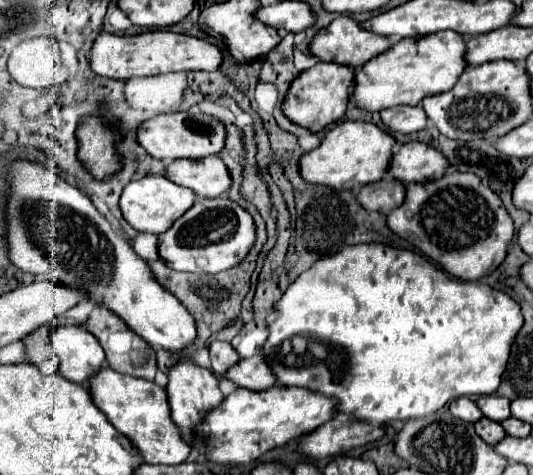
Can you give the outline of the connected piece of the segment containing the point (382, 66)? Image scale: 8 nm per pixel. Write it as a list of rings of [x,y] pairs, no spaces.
[[[451,30],[399,40],[355,72],[351,100],[357,108],[367,112],[381,112],[393,106],[417,106],[425,96],[451,90],[461,70],[465,70],[459,54],[463,54],[463,36],[451,34]]]

